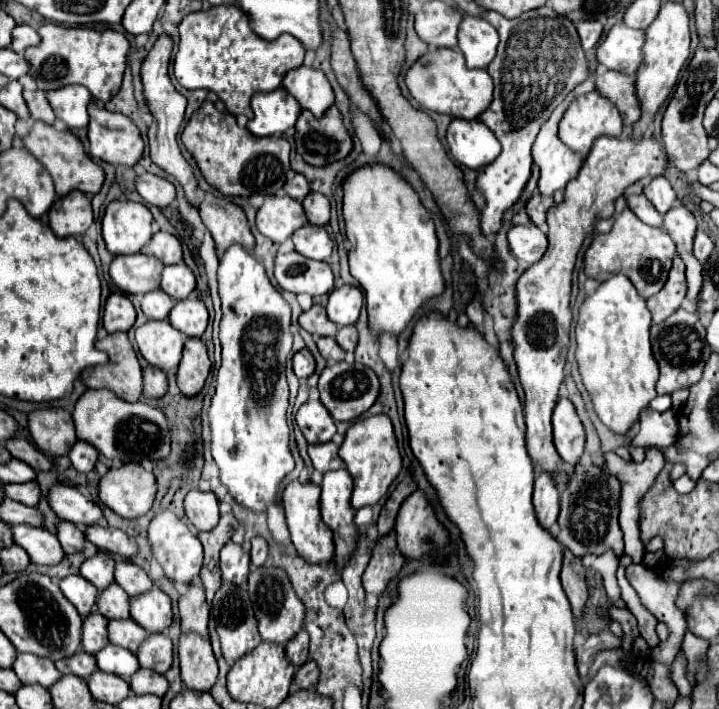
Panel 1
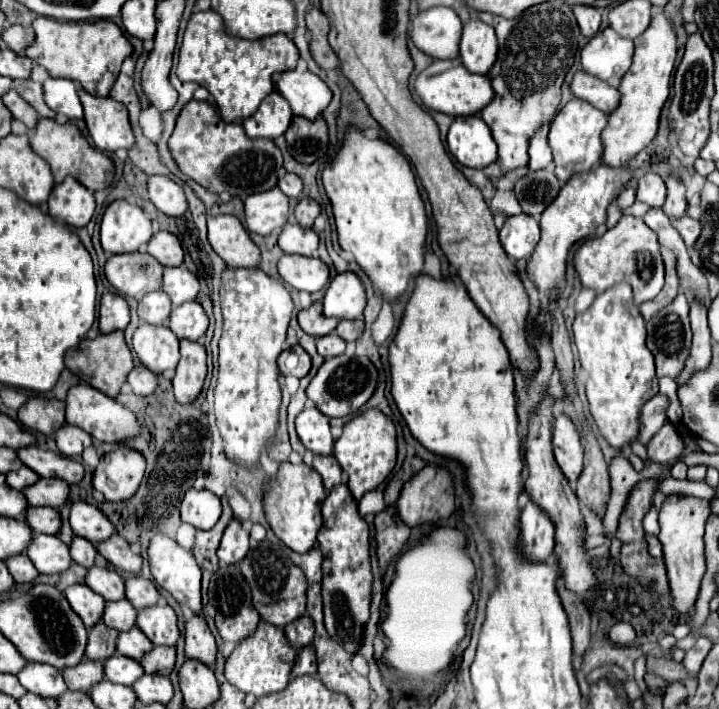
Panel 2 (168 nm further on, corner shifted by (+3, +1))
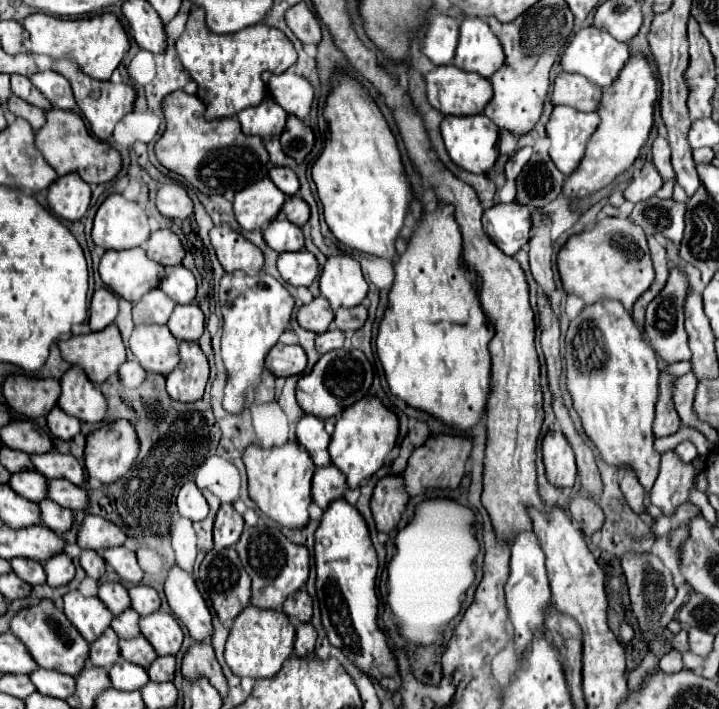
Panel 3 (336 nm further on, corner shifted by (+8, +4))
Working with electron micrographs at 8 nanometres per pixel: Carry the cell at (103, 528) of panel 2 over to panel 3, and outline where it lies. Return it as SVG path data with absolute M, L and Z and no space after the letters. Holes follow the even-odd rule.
M86 513L76 539L76 543L82 549L94 549L98 553L102 553L104 547L116 547L116 545L122 545L124 541L126 541L126 535L118 525L92 513Z

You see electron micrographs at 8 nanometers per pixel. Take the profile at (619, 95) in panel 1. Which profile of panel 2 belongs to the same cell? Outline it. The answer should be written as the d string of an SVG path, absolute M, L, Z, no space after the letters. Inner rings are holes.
M577 72L571 82L571 94L579 100L591 102L601 112L613 112L619 104L619 90L609 86L607 82L601 82L599 78L593 78L589 74Z

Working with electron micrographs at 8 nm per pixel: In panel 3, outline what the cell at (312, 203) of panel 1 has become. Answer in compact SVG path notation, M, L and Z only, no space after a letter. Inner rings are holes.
M288 197L288 203L284 203L284 211L286 211L288 221L296 223L298 227L302 227L310 217L310 207L300 197Z

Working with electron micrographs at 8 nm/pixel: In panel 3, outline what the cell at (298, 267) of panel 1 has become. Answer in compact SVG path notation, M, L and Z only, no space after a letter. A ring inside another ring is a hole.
M310 251L282 253L278 257L278 271L282 279L294 287L310 287L312 281L320 275L316 257Z

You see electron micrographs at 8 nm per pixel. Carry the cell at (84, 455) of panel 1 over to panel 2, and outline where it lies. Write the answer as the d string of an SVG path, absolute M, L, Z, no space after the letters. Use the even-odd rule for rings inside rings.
M65 424L57 430L57 448L65 456L79 456L87 444L91 444L91 438L81 428Z

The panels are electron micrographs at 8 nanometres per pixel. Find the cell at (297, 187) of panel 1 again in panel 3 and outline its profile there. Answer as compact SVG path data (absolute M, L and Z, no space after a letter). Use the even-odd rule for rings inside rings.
M272 167L270 169L270 179L276 183L276 187L280 187L280 191L284 191L286 195L296 195L300 189L298 177L292 169L288 167Z

